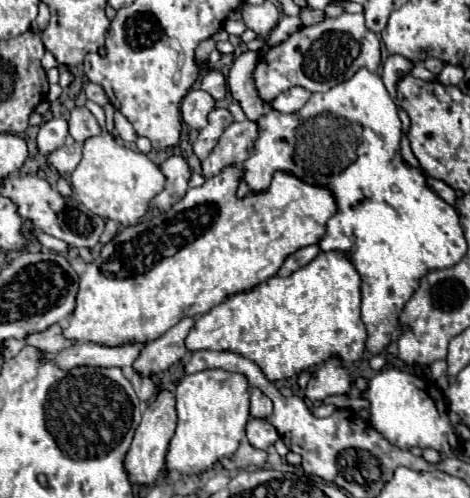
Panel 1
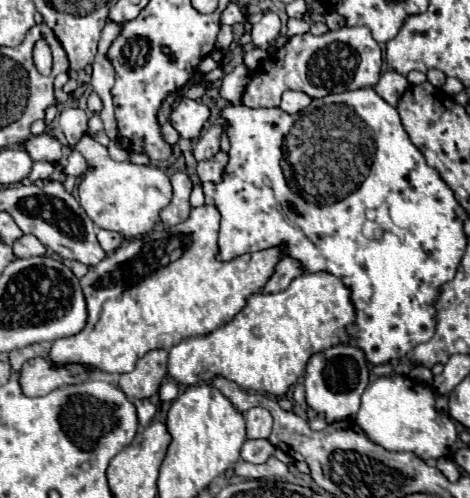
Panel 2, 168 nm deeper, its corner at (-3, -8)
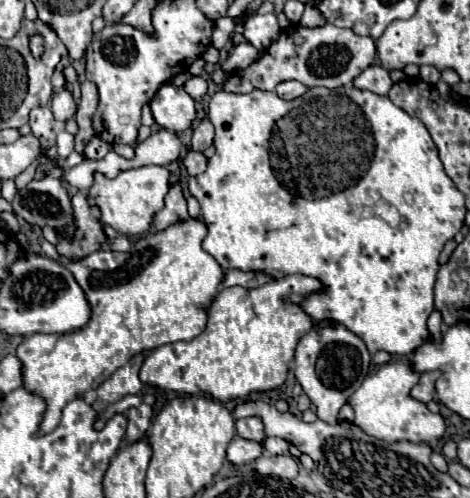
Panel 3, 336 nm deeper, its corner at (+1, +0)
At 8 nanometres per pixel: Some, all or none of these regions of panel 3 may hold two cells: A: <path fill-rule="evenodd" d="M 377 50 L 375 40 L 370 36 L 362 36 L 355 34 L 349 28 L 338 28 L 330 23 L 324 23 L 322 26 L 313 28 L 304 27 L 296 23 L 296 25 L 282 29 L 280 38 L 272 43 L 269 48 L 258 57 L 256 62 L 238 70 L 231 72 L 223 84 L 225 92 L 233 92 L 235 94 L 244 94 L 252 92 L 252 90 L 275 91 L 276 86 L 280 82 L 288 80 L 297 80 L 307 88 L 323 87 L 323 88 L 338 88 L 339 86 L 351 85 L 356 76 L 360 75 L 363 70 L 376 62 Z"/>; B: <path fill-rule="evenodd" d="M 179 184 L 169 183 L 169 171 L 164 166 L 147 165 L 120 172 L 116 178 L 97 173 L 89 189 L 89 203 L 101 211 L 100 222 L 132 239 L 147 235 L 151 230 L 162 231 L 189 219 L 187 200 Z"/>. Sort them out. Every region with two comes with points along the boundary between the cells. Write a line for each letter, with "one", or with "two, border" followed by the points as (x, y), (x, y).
A: one
B: two, border (171, 185), (164, 196), (162, 207), (152, 218), (152, 229)

